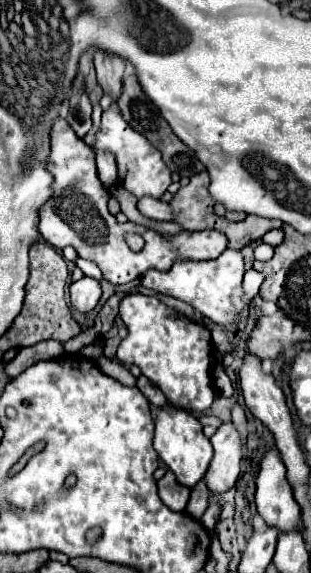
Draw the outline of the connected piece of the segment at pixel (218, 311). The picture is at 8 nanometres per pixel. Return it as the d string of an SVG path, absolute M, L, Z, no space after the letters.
M226 249L220 257L210 261L178 261L170 271L148 271L142 277L142 285L164 295L172 295L188 305L192 305L198 313L218 323L222 329L236 333L236 313L248 309L242 301L242 275L244 275L244 259L240 251Z

